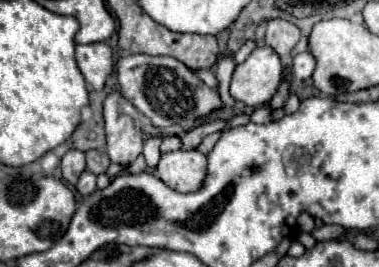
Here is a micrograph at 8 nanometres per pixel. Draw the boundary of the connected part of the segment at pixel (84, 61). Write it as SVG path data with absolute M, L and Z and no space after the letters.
M95 42L85 46L79 44L75 48L75 60L85 82L95 90L101 90L105 86L105 78L111 74L113 68L111 48L105 42Z

